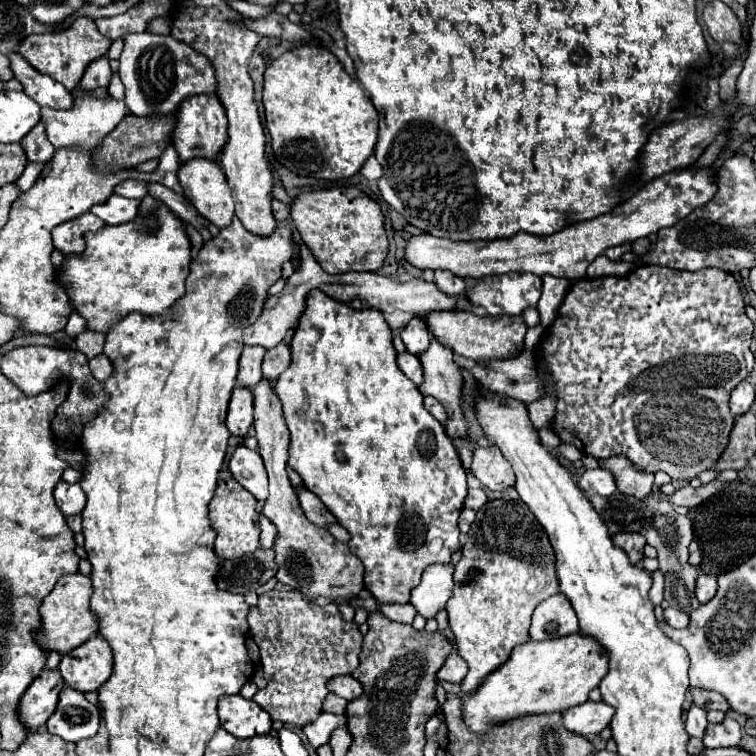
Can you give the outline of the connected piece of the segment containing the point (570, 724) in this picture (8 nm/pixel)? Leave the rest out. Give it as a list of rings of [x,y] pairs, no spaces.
[[[585,701],[581,705],[563,711],[563,727],[581,737],[593,737],[599,735],[609,725],[611,717],[613,709],[607,703]]]

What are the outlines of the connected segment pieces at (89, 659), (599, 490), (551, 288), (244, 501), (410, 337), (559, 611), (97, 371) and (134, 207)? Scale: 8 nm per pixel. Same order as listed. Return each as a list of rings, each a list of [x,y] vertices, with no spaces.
[[[95,635],[83,645],[65,653],[59,665],[65,683],[77,691],[97,691],[113,671],[113,655],[109,643]]]
[[[601,467],[597,469],[587,469],[581,479],[579,479],[579,487],[589,493],[589,495],[601,495],[601,497],[609,497],[617,491],[617,485],[615,485],[615,477],[611,471],[605,471]]]
[[[551,275],[543,277],[543,295],[541,295],[541,327],[547,329],[551,321],[557,317],[557,309],[563,303],[569,281],[555,279]]]
[[[235,479],[219,481],[215,495],[209,503],[209,519],[217,531],[215,553],[223,559],[239,559],[245,553],[251,553],[259,547],[259,515],[257,515],[257,499],[243,489]]]
[[[415,315],[407,323],[407,327],[401,331],[401,339],[403,339],[403,343],[405,343],[409,353],[419,355],[419,351],[425,351],[429,339],[431,339],[431,331],[429,331],[429,325],[427,325],[425,317]]]
[[[557,593],[537,605],[529,637],[531,641],[545,641],[545,639],[567,637],[575,631],[579,631],[575,611],[571,603],[567,603],[567,599],[563,599],[563,595]]]
[[[105,353],[95,355],[89,361],[89,367],[91,367],[93,375],[99,375],[99,381],[107,381],[111,377],[111,373],[113,373],[113,363],[111,363],[111,359]]]
[[[113,193],[105,203],[91,207],[91,213],[99,215],[107,225],[129,223],[135,221],[139,215],[139,199],[127,199]]]

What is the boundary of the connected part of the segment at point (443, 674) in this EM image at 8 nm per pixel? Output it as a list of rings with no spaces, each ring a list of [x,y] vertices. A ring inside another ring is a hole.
[[[451,653],[447,661],[443,663],[443,667],[439,669],[437,679],[447,681],[447,683],[461,683],[465,675],[467,675],[467,663],[457,653]]]

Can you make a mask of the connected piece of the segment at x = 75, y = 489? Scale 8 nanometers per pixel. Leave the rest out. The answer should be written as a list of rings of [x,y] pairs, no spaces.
[[[59,481],[55,487],[55,501],[63,515],[77,515],[85,507],[85,493],[79,483]]]

